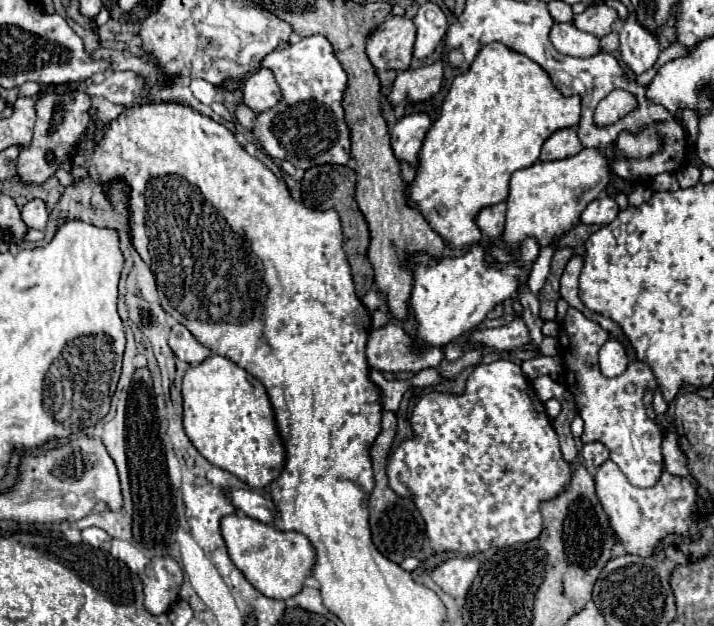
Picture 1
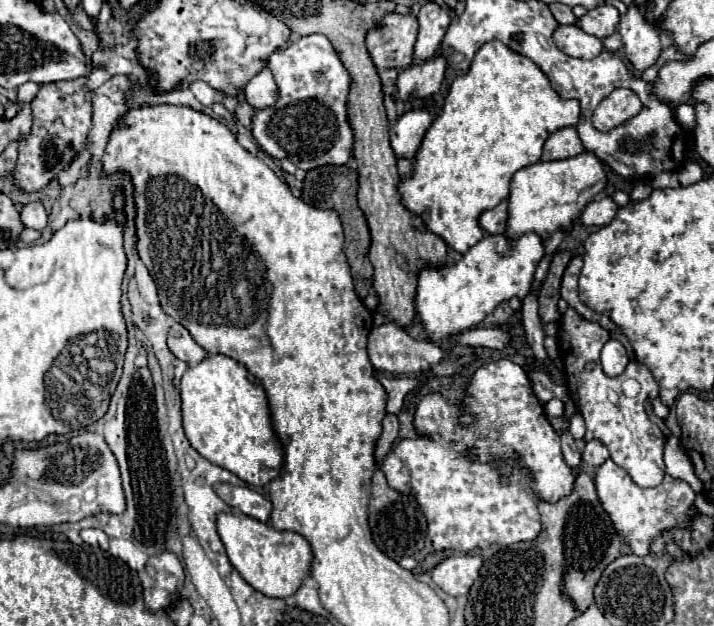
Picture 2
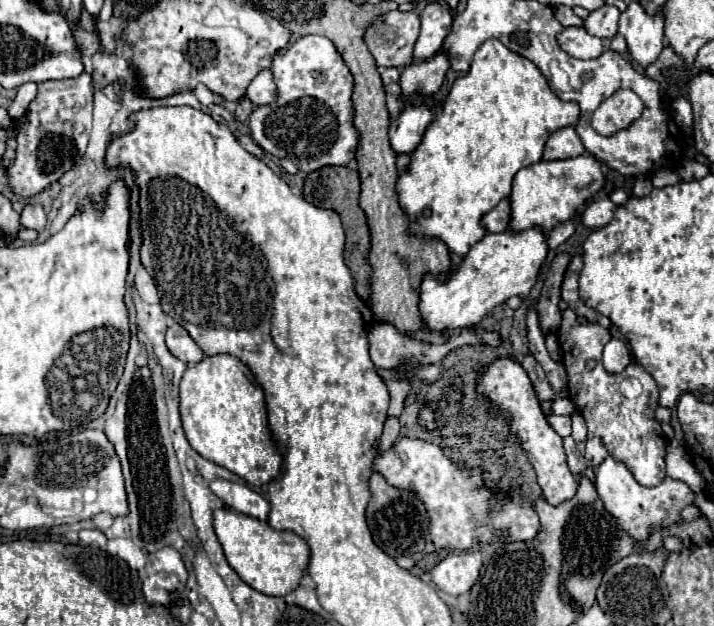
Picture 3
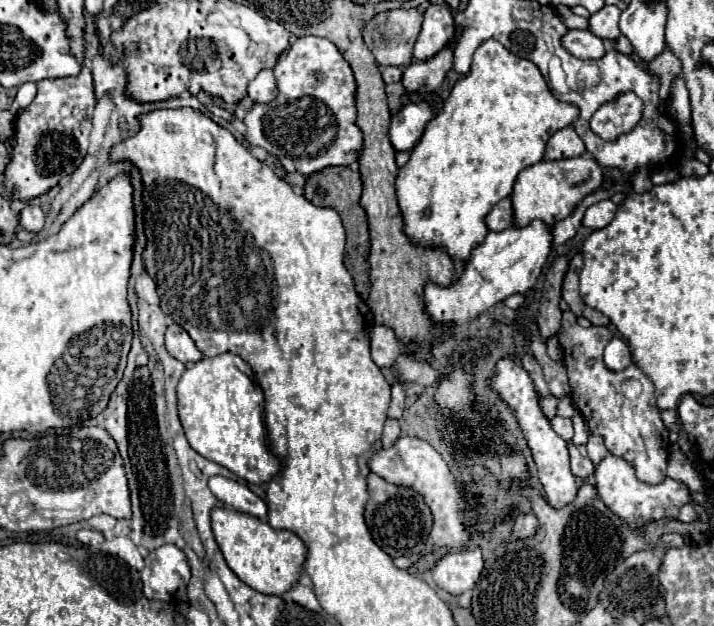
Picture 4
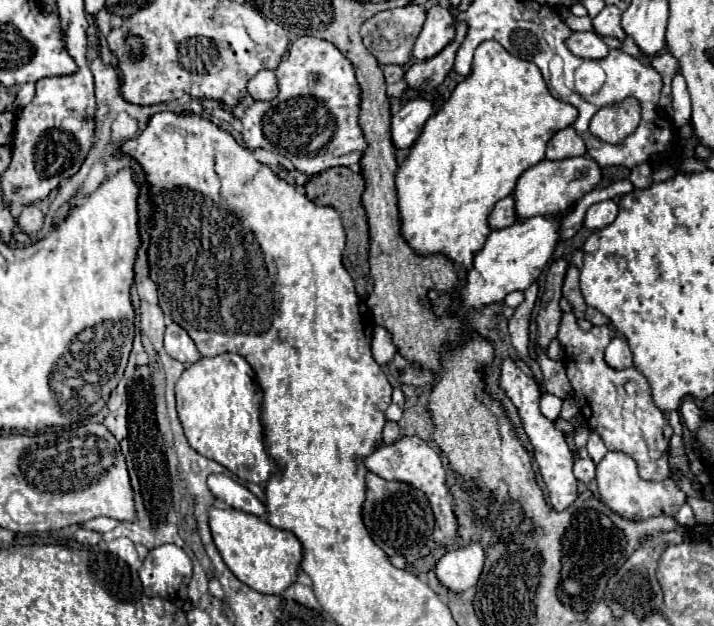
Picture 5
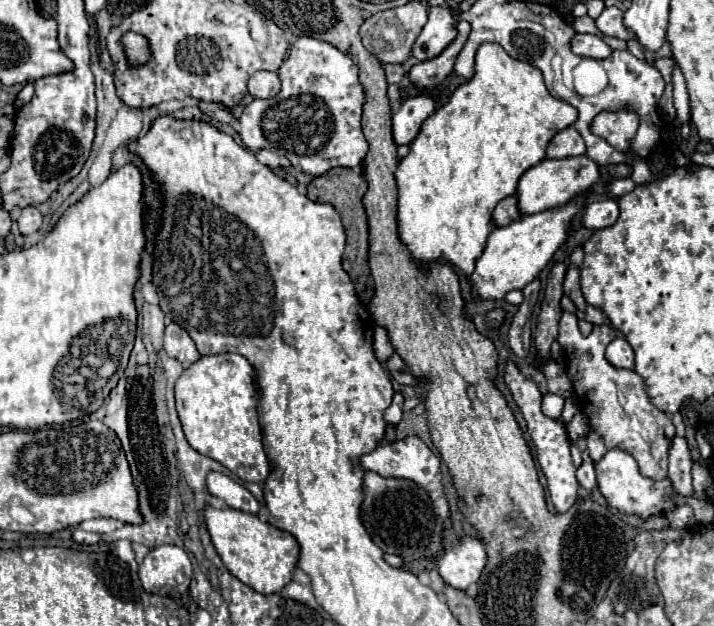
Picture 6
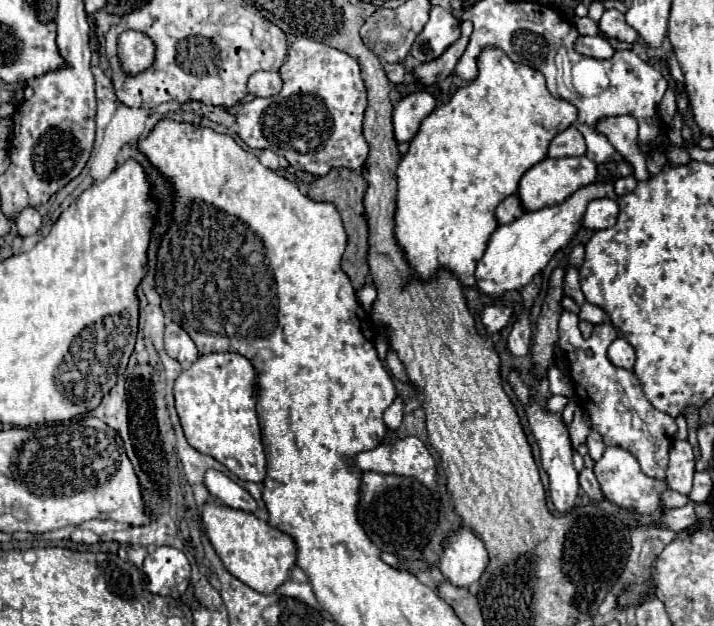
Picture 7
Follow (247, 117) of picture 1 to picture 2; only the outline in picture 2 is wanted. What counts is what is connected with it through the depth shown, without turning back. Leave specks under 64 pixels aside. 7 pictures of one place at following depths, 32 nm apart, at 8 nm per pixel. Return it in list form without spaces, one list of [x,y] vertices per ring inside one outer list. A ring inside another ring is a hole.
[[[242,102],[242,104],[238,104],[238,108],[236,108],[236,120],[242,124],[242,126],[246,126],[246,128],[250,128],[250,122],[252,122],[252,116],[256,114],[256,110],[248,104],[248,102]]]

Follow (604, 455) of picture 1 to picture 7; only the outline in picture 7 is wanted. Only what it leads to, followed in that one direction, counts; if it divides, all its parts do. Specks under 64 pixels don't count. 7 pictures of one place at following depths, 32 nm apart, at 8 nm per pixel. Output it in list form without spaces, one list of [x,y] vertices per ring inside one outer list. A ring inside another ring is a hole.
[[[590,430],[586,444],[588,444],[588,450],[590,450],[590,458],[592,458],[594,462],[600,460],[602,454],[604,454],[604,450],[606,450],[606,446],[604,446],[604,442],[600,440],[600,434],[598,434],[596,430]]]

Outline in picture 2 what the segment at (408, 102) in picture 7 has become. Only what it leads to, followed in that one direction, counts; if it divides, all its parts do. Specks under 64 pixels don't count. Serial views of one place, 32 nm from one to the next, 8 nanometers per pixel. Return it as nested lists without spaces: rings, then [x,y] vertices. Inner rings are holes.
[[[410,110],[404,112],[398,122],[390,128],[390,142],[398,158],[414,160],[422,138],[432,124],[432,116],[426,110]]]

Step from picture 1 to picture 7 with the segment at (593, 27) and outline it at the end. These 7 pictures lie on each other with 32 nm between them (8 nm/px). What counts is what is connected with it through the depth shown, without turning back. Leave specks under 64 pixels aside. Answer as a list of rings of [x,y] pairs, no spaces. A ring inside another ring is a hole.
[[[610,8],[610,10],[604,10],[600,22],[598,22],[598,28],[600,32],[604,32],[606,36],[612,36],[612,38],[618,38],[618,40],[624,40],[624,42],[636,42],[638,36],[636,32],[632,32],[632,28],[628,28],[628,24],[624,24],[624,14],[616,8]]]

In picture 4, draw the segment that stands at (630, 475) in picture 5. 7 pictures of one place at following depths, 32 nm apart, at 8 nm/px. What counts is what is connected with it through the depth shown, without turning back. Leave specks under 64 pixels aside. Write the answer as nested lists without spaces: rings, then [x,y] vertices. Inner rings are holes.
[[[608,454],[598,464],[598,468],[594,470],[594,478],[596,478],[598,496],[602,498],[606,508],[612,514],[616,514],[632,530],[642,530],[644,524],[658,522],[662,518],[676,518],[680,508],[684,504],[692,502],[692,494],[690,494],[690,490],[688,490],[688,486],[684,482],[666,478],[664,482],[660,482],[656,486],[644,484],[644,482],[636,480],[634,468],[626,460],[620,460],[618,456],[612,456],[612,454]]]

